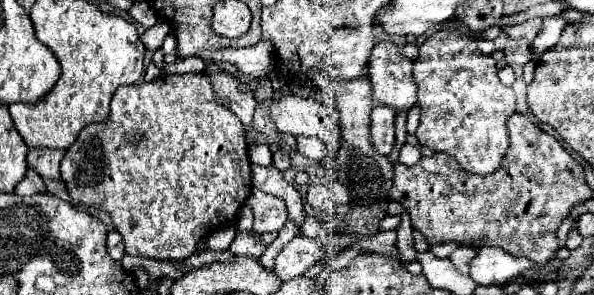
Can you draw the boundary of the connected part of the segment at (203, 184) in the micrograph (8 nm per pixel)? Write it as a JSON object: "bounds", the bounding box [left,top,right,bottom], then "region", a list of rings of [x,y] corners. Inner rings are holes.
{"bounds":[61,74,251,262],"region":[[[165,74],[165,78],[143,82],[139,86],[135,86],[135,84],[121,86],[111,100],[111,108],[113,110],[109,114],[109,120],[105,120],[101,124],[85,126],[79,132],[79,138],[75,140],[75,144],[67,150],[67,154],[61,160],[61,180],[67,184],[67,192],[75,202],[101,208],[111,216],[115,230],[123,236],[127,254],[155,258],[155,260],[183,262],[185,258],[189,258],[191,254],[197,252],[197,246],[205,236],[215,232],[211,228],[237,226],[235,224],[237,214],[251,194],[251,168],[249,168],[249,156],[247,156],[247,142],[243,136],[243,124],[239,122],[239,118],[235,118],[235,114],[231,114],[231,110],[225,110],[223,106],[219,106],[215,102],[215,92],[211,90],[211,82],[207,82],[207,78],[203,78],[203,74],[173,74],[173,76]]]}

